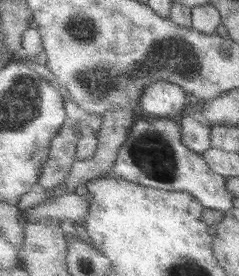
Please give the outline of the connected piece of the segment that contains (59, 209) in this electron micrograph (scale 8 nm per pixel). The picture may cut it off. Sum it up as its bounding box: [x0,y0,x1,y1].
[26,192,91,228]

